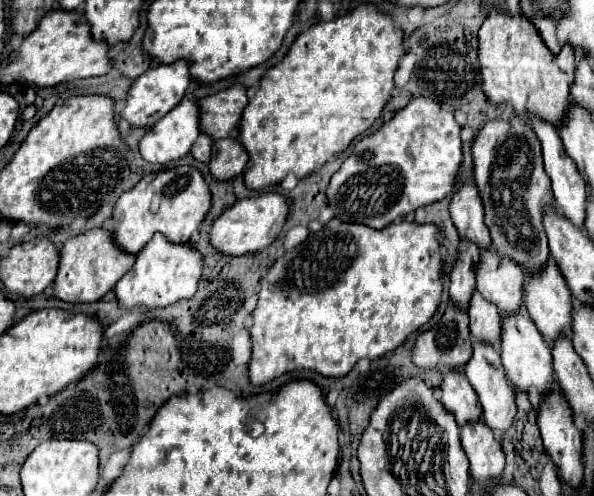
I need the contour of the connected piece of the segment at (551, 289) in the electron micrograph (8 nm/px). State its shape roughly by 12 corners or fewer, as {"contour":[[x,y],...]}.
{"contour":[[553,259],[525,285],[525,307],[543,339],[571,335],[573,297]]}

